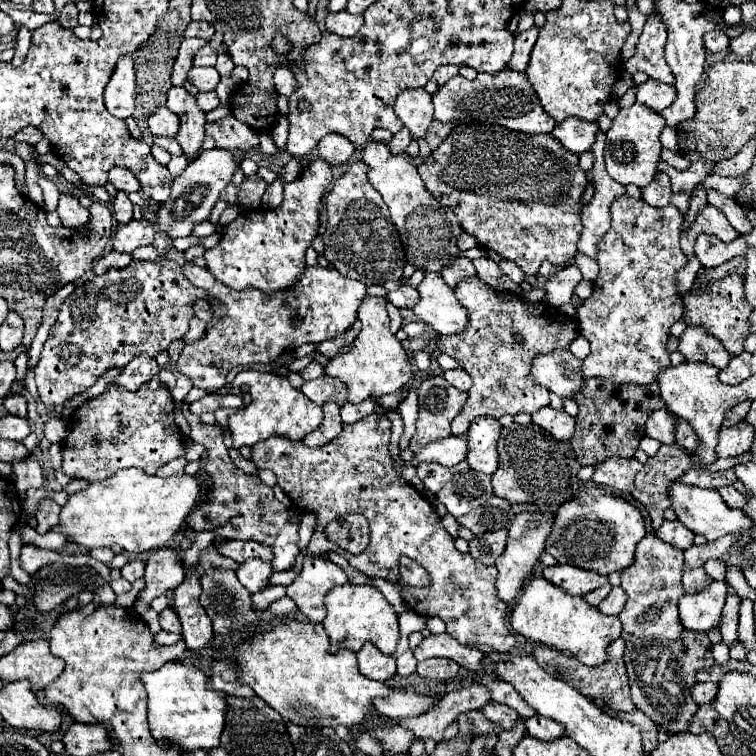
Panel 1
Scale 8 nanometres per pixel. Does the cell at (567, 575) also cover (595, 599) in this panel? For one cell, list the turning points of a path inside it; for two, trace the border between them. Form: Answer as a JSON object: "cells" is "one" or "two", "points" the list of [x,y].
{"cells":"two","points":[[584,596],[609,583]]}

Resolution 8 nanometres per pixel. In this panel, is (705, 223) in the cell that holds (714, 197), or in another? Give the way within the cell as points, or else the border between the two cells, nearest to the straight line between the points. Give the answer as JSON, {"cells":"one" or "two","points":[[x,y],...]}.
{"cells":"two","points":[[709,205],[721,209],[732,227],[741,235]]}

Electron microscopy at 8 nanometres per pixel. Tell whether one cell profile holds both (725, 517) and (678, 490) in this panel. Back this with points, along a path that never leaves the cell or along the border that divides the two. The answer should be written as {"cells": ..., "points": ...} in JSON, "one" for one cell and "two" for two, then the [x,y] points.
{"cells":"one","points":[[693,504]]}

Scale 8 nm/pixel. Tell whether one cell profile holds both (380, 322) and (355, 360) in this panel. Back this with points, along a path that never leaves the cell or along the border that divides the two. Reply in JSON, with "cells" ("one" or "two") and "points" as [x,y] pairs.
{"cells":"one","points":[[368,343]]}

